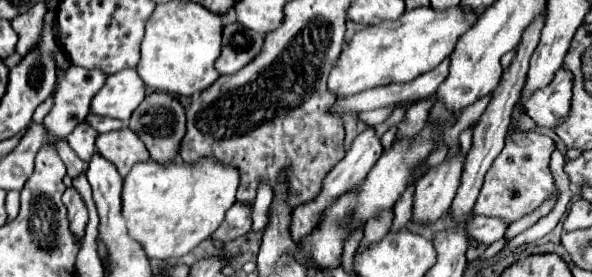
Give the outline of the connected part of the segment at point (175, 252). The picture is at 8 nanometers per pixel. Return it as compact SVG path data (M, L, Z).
M200 158L194 164L186 164L184 160L176 160L170 164L158 164L154 160L134 164L128 176L124 178L122 188L122 216L128 222L128 234L138 240L148 258L172 260L188 254L202 240L210 238L214 230L224 222L228 208L236 202L236 190L240 182L238 168L230 164L220 164L216 158Z

